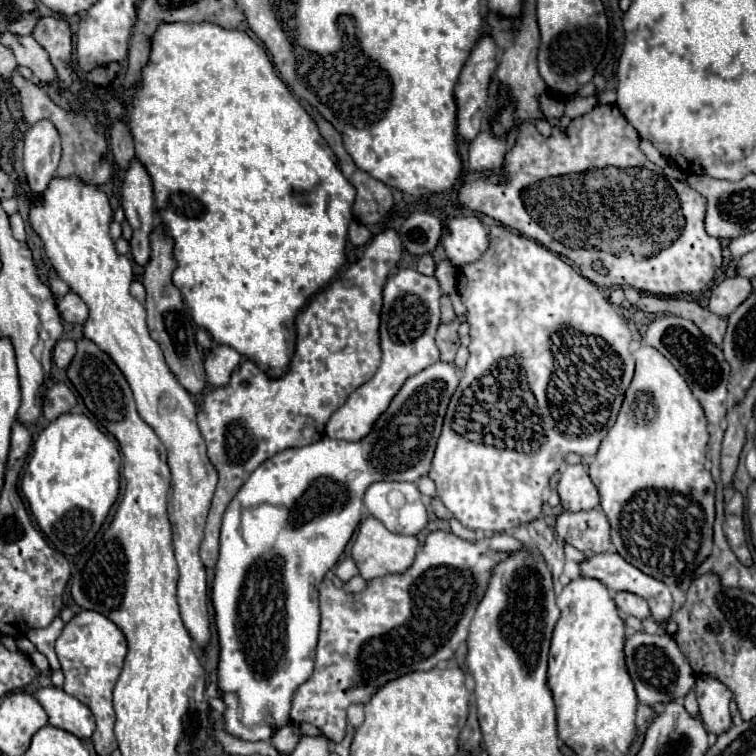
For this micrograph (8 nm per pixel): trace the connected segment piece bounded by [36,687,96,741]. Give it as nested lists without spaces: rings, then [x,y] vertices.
[[[44,687],[36,693],[38,703],[50,717],[50,725],[70,731],[78,739],[86,741],[94,733],[94,715],[76,697],[64,693],[58,687]]]

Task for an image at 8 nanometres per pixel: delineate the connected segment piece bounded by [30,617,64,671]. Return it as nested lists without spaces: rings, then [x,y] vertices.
[[[56,617],[48,627],[44,627],[44,629],[32,629],[32,631],[30,631],[32,643],[36,645],[38,651],[42,651],[42,653],[48,657],[52,671],[58,671],[58,669],[60,669],[58,657],[56,657],[56,653],[54,653],[54,641],[58,639],[58,635],[60,635],[62,629],[64,629],[64,621],[62,621],[60,617]]]

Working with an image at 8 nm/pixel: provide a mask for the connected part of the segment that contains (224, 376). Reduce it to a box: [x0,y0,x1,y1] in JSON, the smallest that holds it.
[204,345,242,387]

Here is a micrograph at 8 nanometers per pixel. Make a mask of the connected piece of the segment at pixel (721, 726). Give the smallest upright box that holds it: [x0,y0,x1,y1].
[694,675,732,735]

